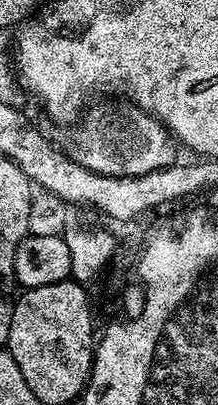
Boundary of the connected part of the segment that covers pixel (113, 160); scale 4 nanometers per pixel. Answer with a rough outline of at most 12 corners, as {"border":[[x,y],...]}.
{"border":[[133,103],[90,106],[64,144],[80,167],[173,165],[174,134]]}

